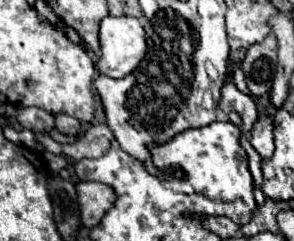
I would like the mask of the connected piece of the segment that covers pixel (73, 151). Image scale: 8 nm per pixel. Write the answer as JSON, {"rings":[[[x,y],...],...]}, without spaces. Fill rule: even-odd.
{"rings":[[[94,123],[94,125],[86,127],[80,133],[80,137],[70,145],[58,143],[50,135],[42,135],[42,133],[38,135],[38,141],[44,145],[46,151],[50,151],[54,155],[68,155],[74,161],[80,161],[84,157],[102,157],[110,149],[110,143],[114,141],[114,135],[106,125]]]}

